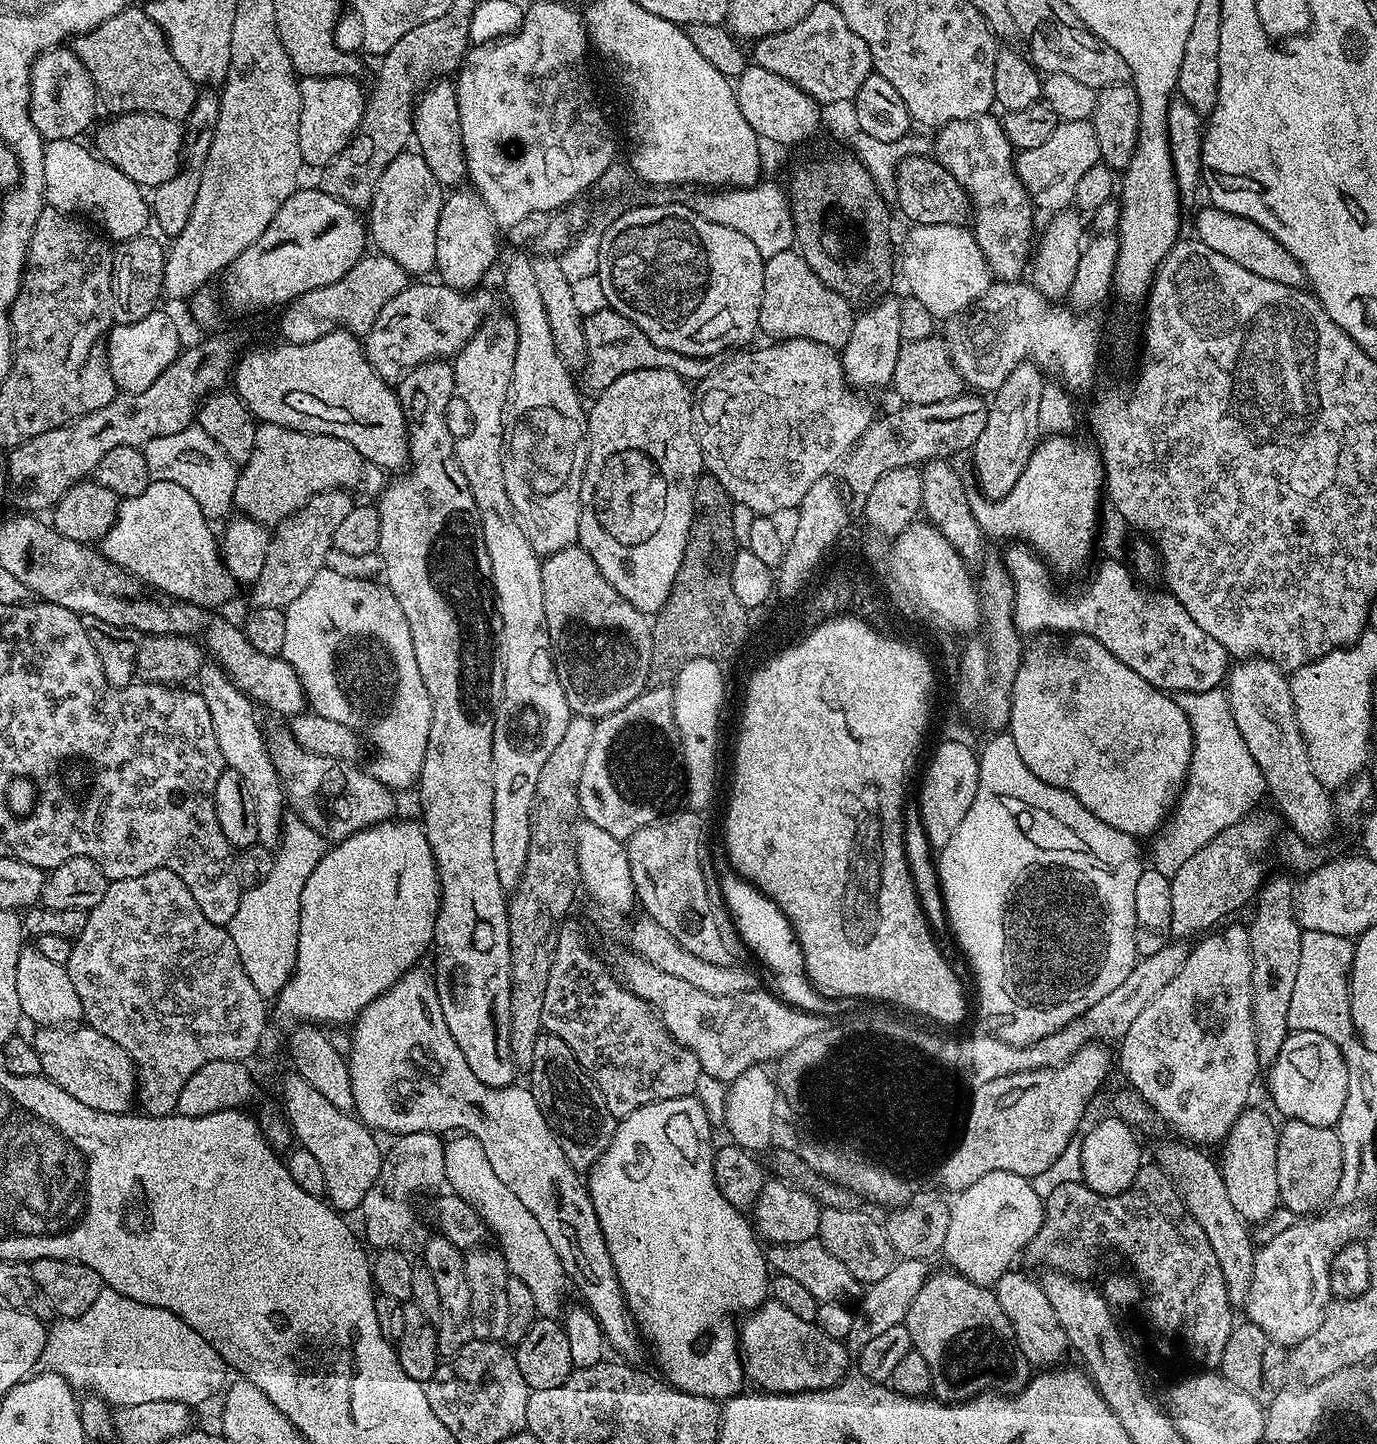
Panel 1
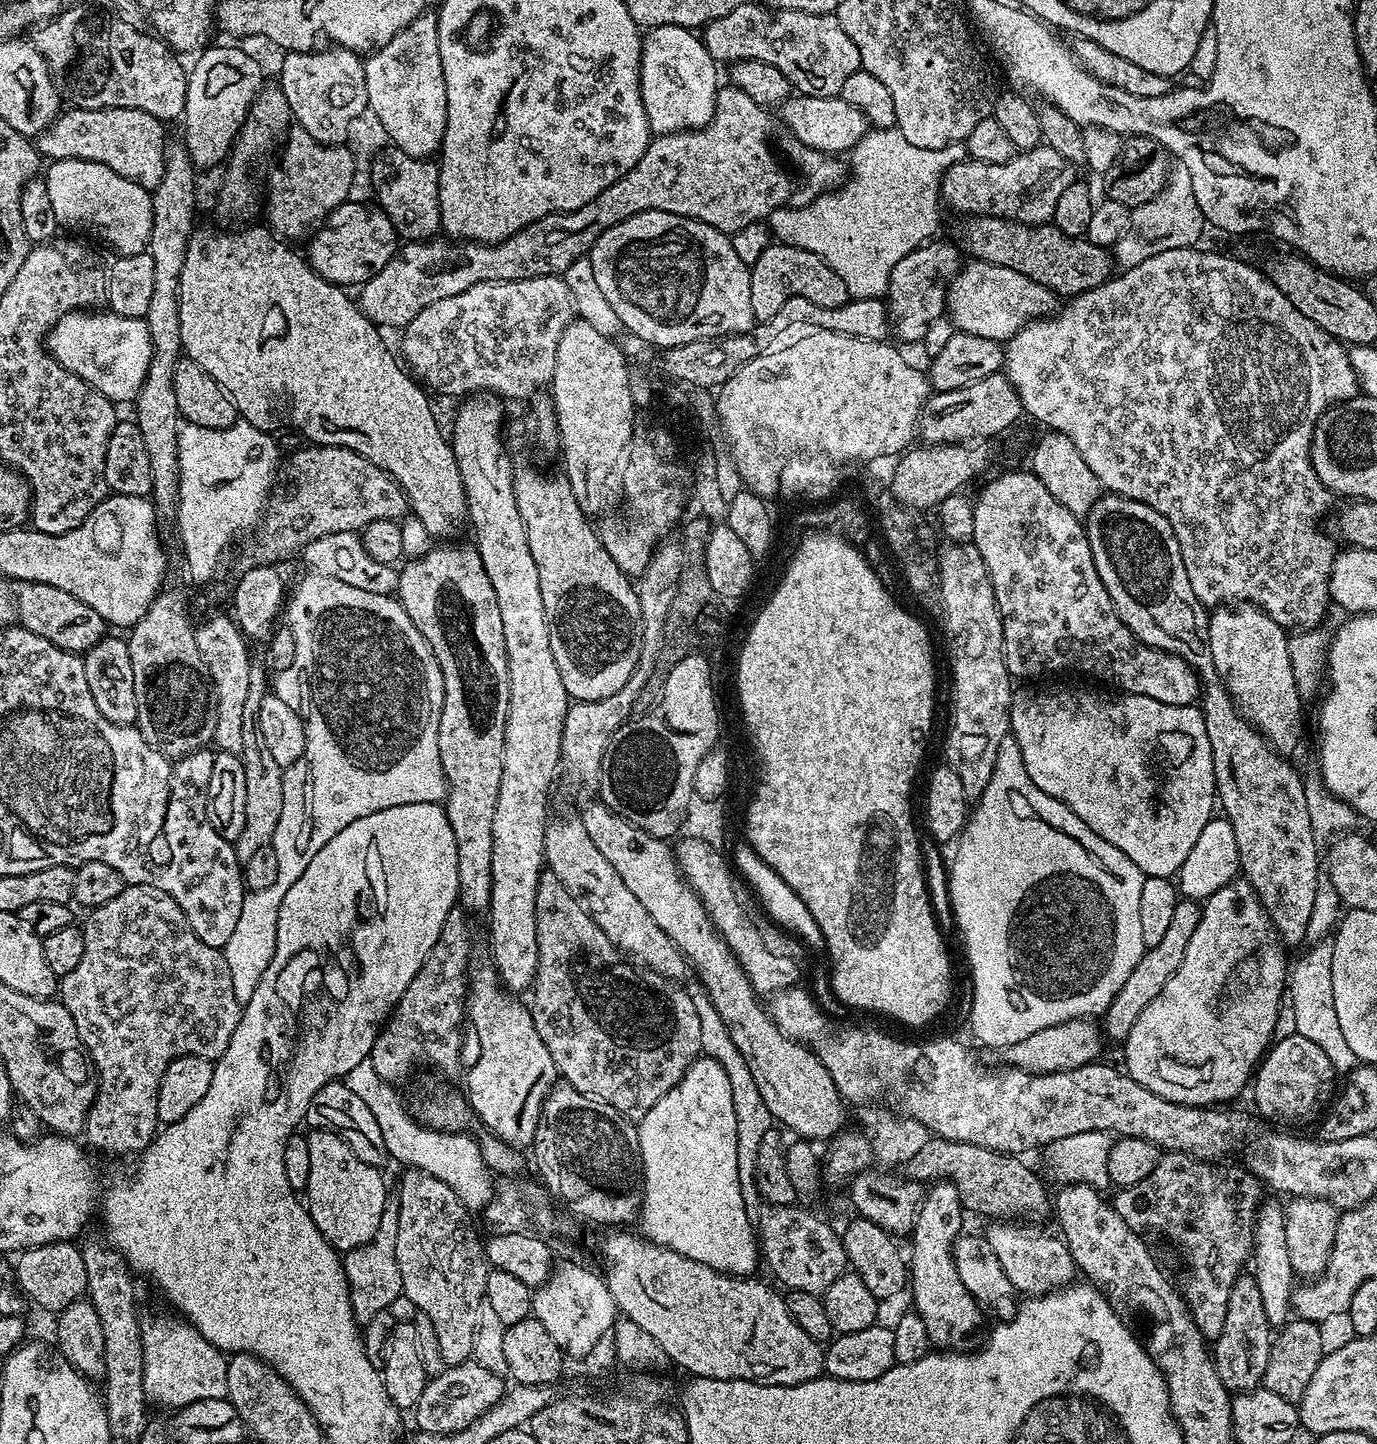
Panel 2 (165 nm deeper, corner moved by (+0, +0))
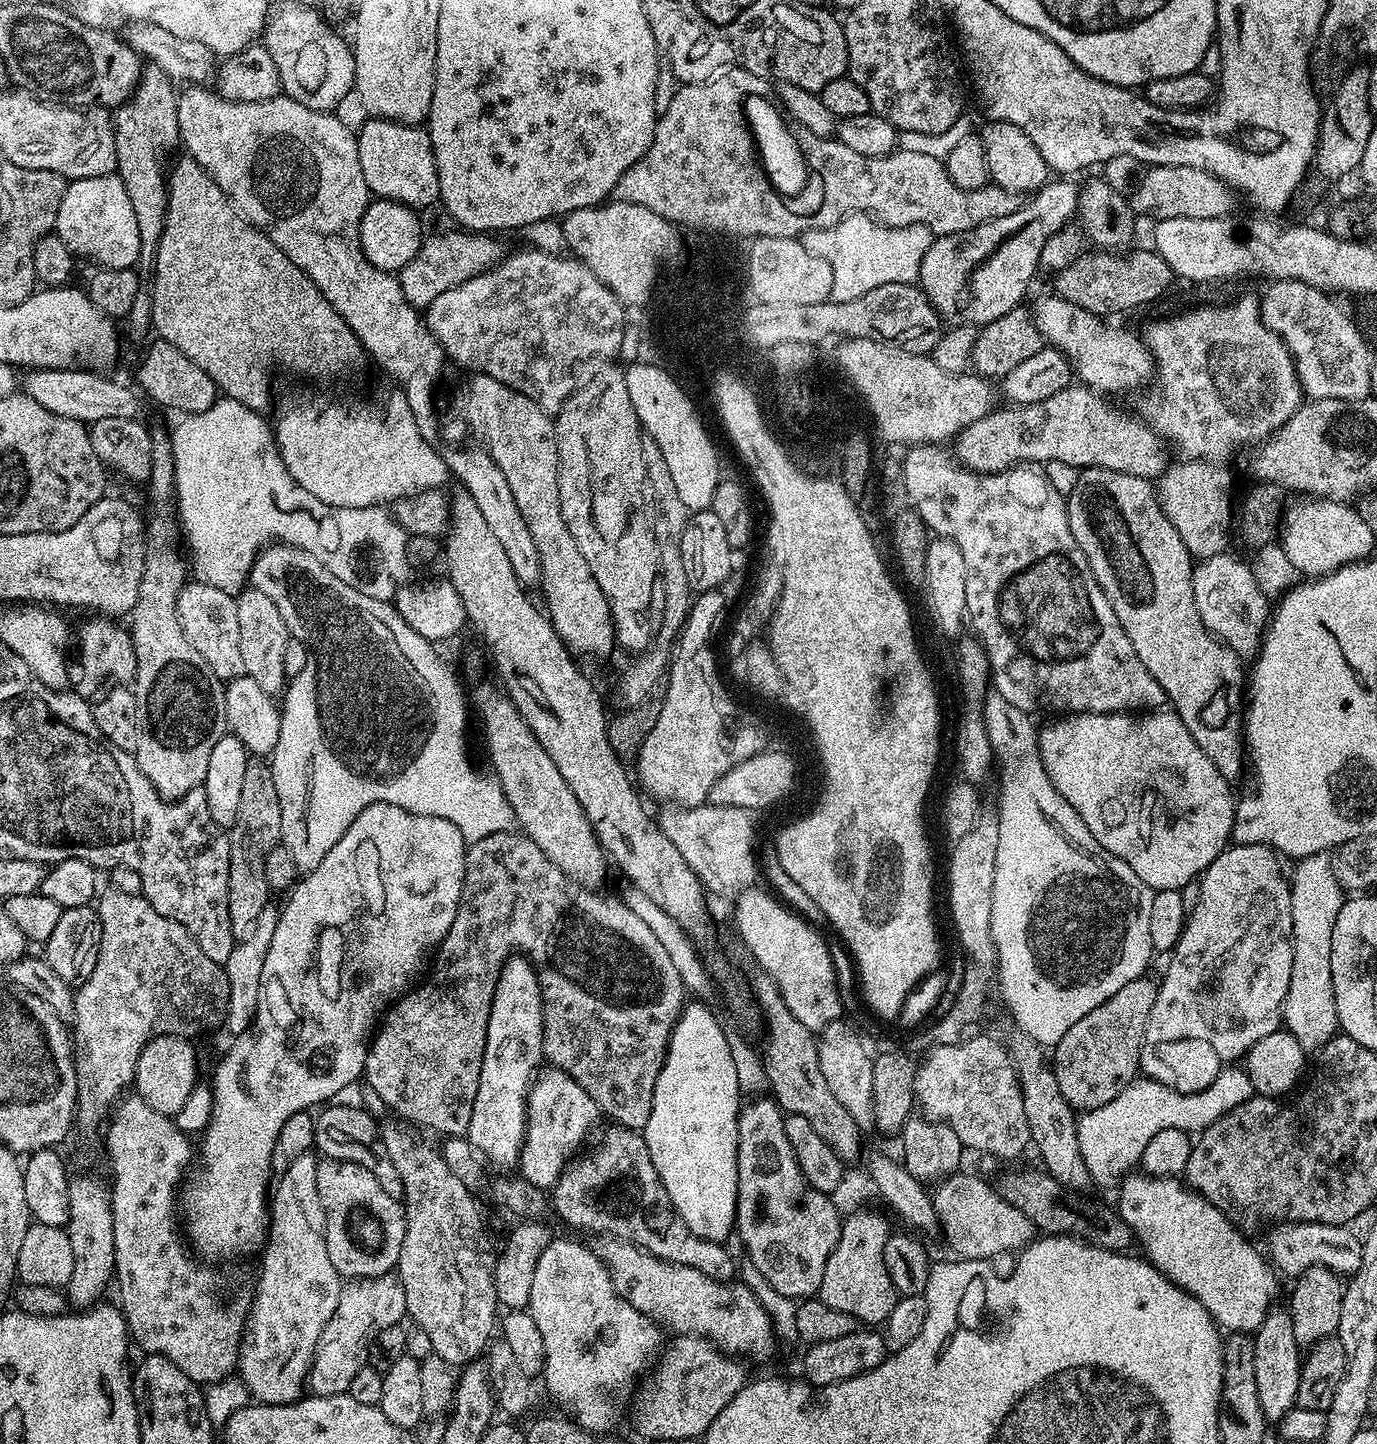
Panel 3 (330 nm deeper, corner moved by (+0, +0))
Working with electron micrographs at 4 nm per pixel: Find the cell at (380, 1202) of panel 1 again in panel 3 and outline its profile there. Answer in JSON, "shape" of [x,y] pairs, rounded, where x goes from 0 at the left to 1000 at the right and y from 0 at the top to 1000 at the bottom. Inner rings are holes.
{"shape":[[[290,883],[272,884],[265,886],[253,886],[247,893],[245,904],[234,927],[231,927],[229,937],[224,949],[223,961],[228,967],[249,967],[255,962],[257,952],[266,947],[273,926],[296,911],[295,893]]]}

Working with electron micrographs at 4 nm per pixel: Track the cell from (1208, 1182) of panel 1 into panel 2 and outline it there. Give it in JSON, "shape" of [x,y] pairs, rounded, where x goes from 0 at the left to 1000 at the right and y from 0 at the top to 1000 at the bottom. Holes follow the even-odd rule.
{"shape":[[[901,882],[893,893],[893,902],[890,902],[890,916],[887,924],[882,929],[879,934],[880,942],[885,949],[885,954],[892,961],[893,965],[908,964],[916,961],[924,936],[924,920],[916,904],[916,896],[914,894],[912,885],[908,882]]]}

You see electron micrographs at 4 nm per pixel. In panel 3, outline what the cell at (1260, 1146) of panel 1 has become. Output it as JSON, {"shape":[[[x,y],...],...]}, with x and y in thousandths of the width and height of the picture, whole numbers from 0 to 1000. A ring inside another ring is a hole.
{"shape":[[[930,904],[924,905],[923,909],[918,911],[916,918],[914,918],[911,925],[909,925],[909,931],[911,932],[911,955],[914,957],[914,971],[916,975],[916,979],[919,984],[928,985],[932,981],[935,979],[938,975],[941,974],[941,966],[943,965],[943,957],[944,956],[944,946],[946,944],[946,932],[942,930],[940,927],[940,918],[938,918],[938,910],[935,905],[930,906]]]}

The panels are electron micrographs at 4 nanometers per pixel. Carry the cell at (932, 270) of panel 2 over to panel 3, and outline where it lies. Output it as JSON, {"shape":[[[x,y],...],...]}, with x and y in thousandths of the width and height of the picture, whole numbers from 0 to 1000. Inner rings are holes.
{"shape":[[[765,124],[752,134],[747,135],[740,144],[728,151],[718,152],[701,161],[694,161],[678,166],[675,173],[672,173],[672,179],[670,179],[667,199],[671,202],[686,225],[714,226],[722,223],[722,220],[728,220],[728,217],[744,210],[744,204],[747,202],[747,196],[755,186],[755,177],[757,170],[760,170],[760,165],[763,165],[763,162],[768,162],[768,159],[776,157],[782,149],[783,130],[776,125],[778,124]]]}

